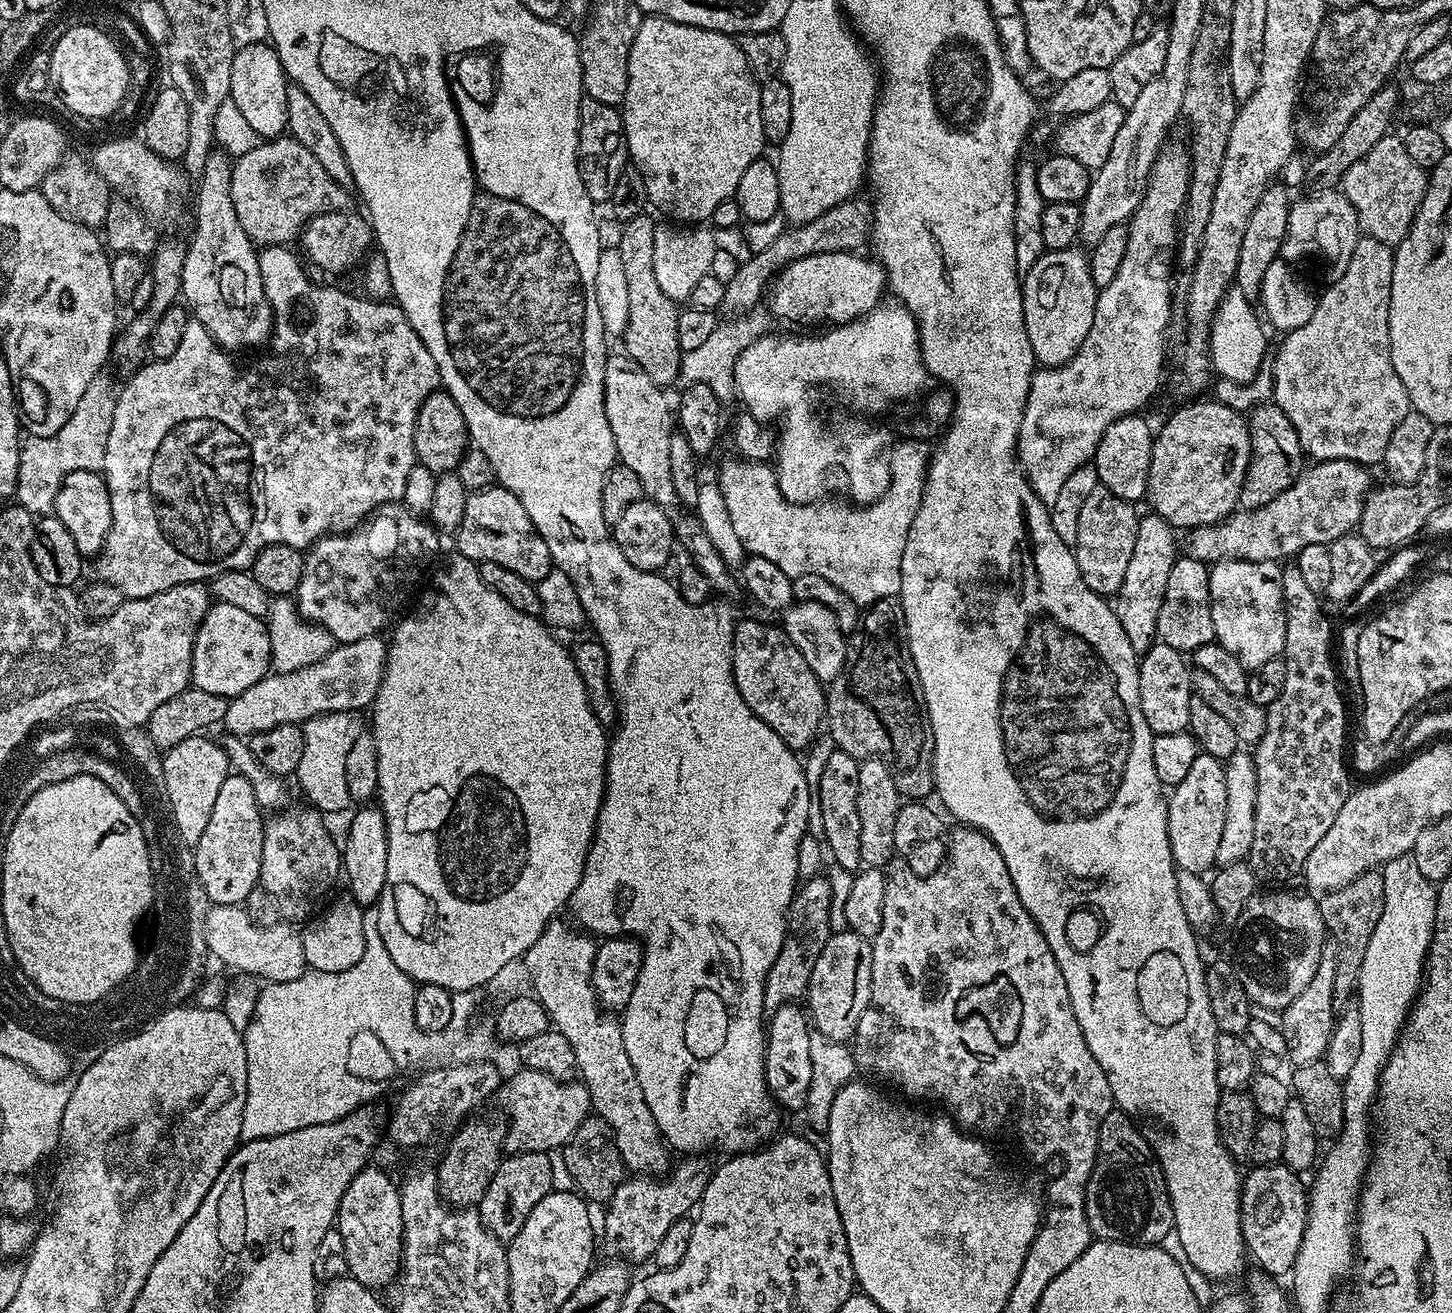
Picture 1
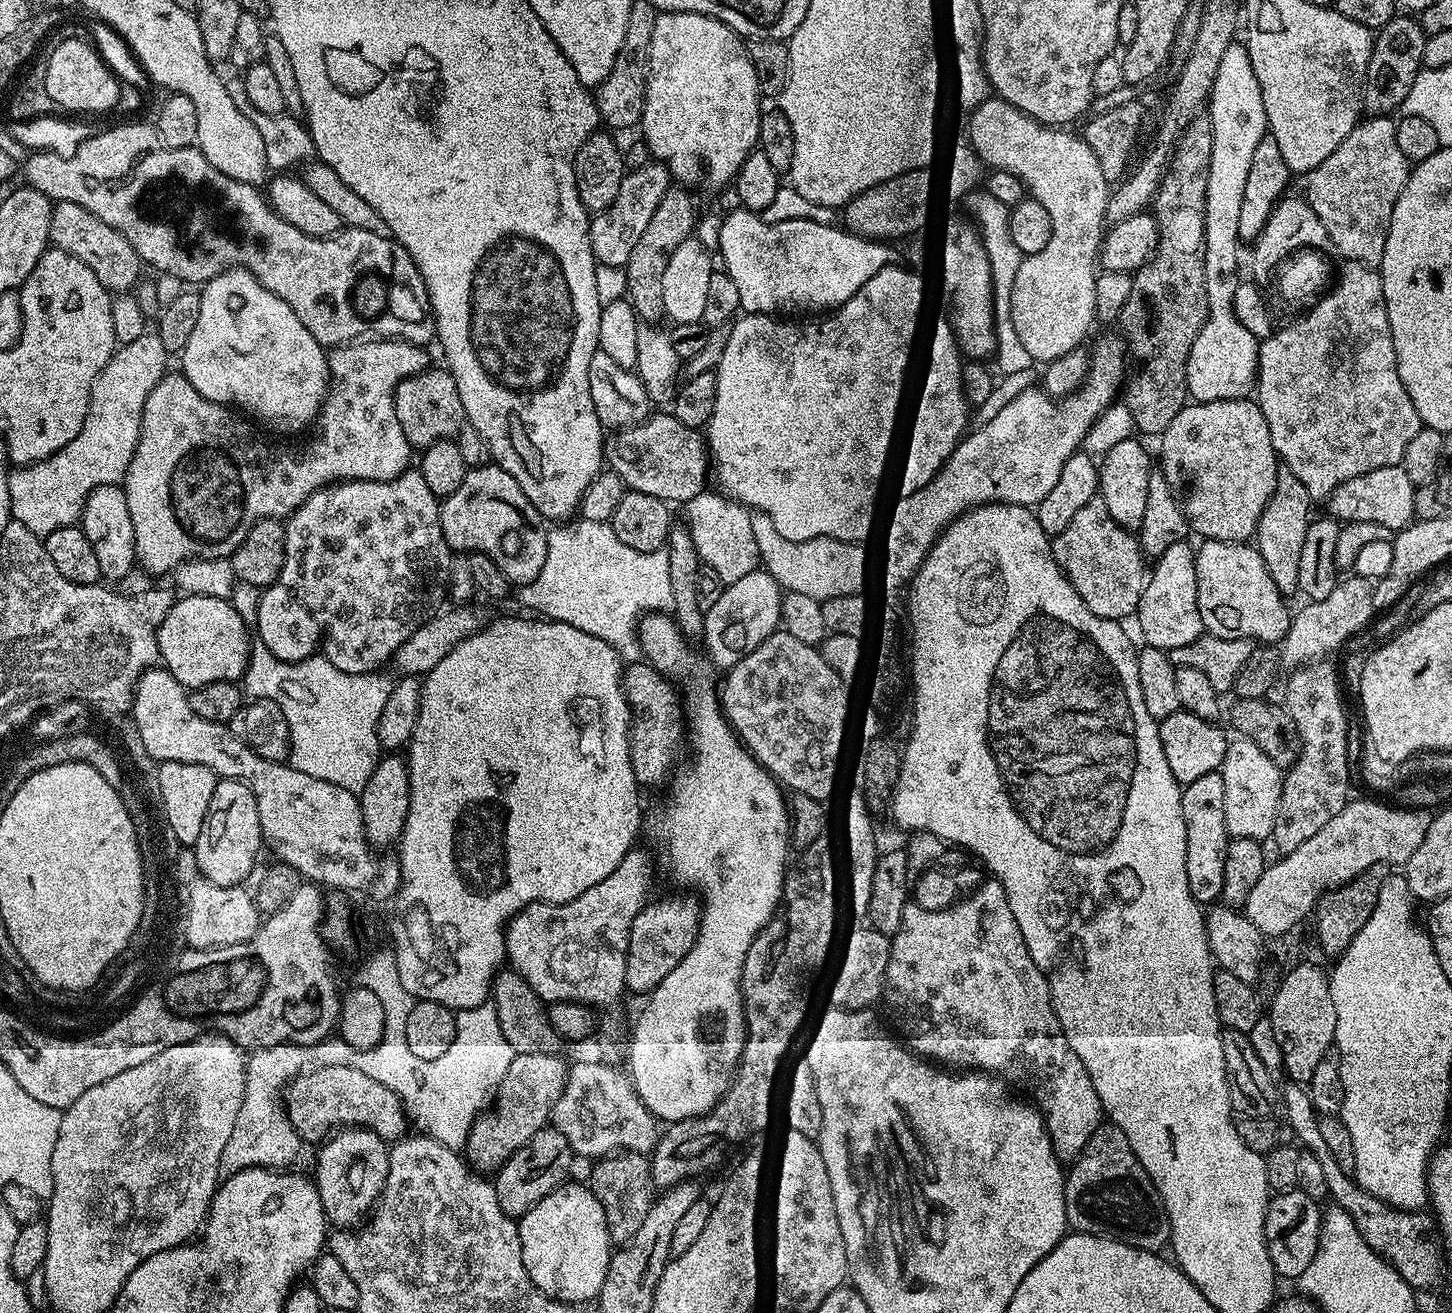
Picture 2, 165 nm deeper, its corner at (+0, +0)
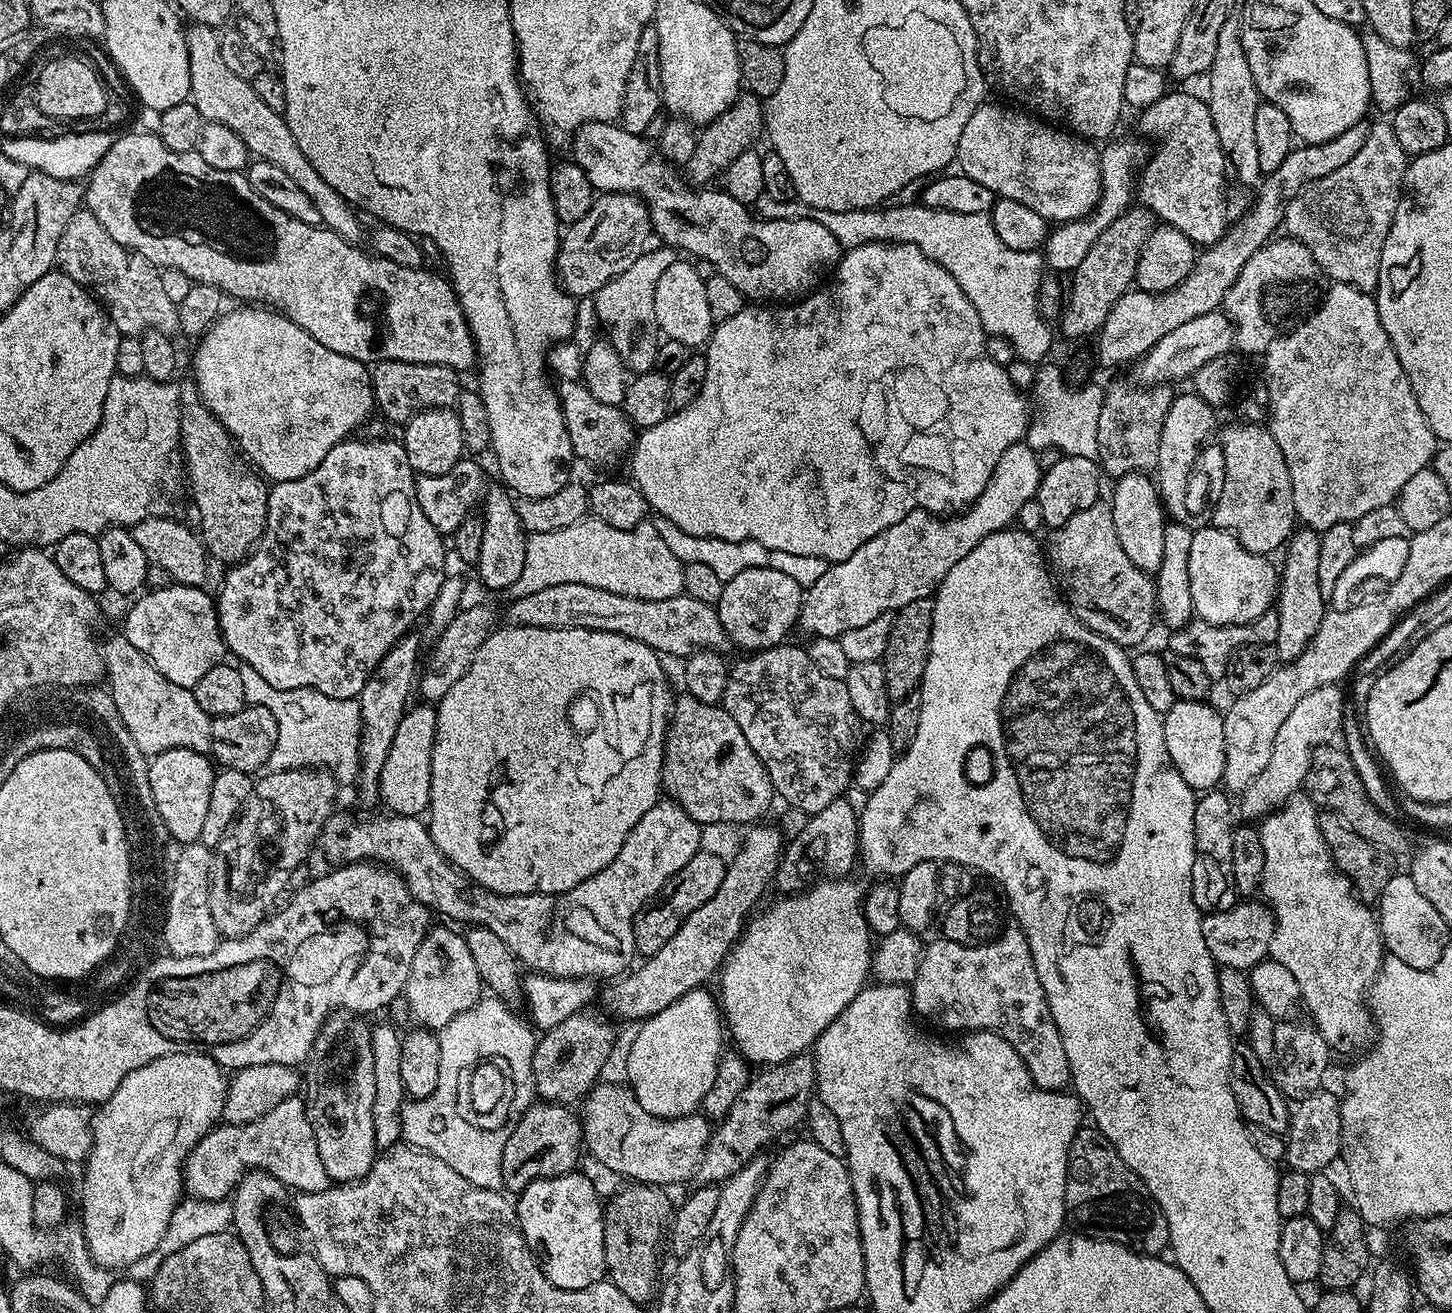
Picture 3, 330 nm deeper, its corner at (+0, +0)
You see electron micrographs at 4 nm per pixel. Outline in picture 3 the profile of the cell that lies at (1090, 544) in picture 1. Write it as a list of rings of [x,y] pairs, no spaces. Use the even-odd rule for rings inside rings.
[[[1098,502],[1086,510],[1078,510],[1070,522],[1051,529],[1050,535],[1052,537],[1048,544],[1046,540],[1046,564],[1072,613],[1090,630],[1102,634],[1102,638],[1110,638],[1110,642],[1121,646],[1142,643],[1147,638],[1152,623],[1157,623],[1158,620],[1156,585],[1153,577],[1138,570],[1138,566],[1130,562],[1126,550],[1122,550],[1122,542],[1118,542],[1118,530],[1114,530],[1111,503]]]

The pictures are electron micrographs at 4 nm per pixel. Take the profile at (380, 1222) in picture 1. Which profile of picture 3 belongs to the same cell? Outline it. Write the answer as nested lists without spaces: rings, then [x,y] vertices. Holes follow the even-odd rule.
[[[333,1014],[322,1026],[318,1038],[302,1068],[302,1099],[306,1118],[310,1118],[314,1138],[318,1142],[318,1158],[326,1168],[329,1181],[355,1182],[363,1180],[376,1161],[378,1149],[374,1142],[374,1054],[372,1028],[364,1025],[359,1015]]]

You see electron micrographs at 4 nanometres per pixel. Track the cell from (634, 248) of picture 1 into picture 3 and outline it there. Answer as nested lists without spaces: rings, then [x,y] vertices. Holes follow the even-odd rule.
[[[747,90],[741,91],[735,102],[718,118],[714,118],[710,123],[703,125],[699,129],[696,137],[694,152],[686,165],[688,171],[687,179],[696,186],[708,186],[712,179],[719,177],[724,169],[738,158],[738,154],[749,151],[752,144],[759,136],[765,135],[764,130],[764,106],[765,101]]]

